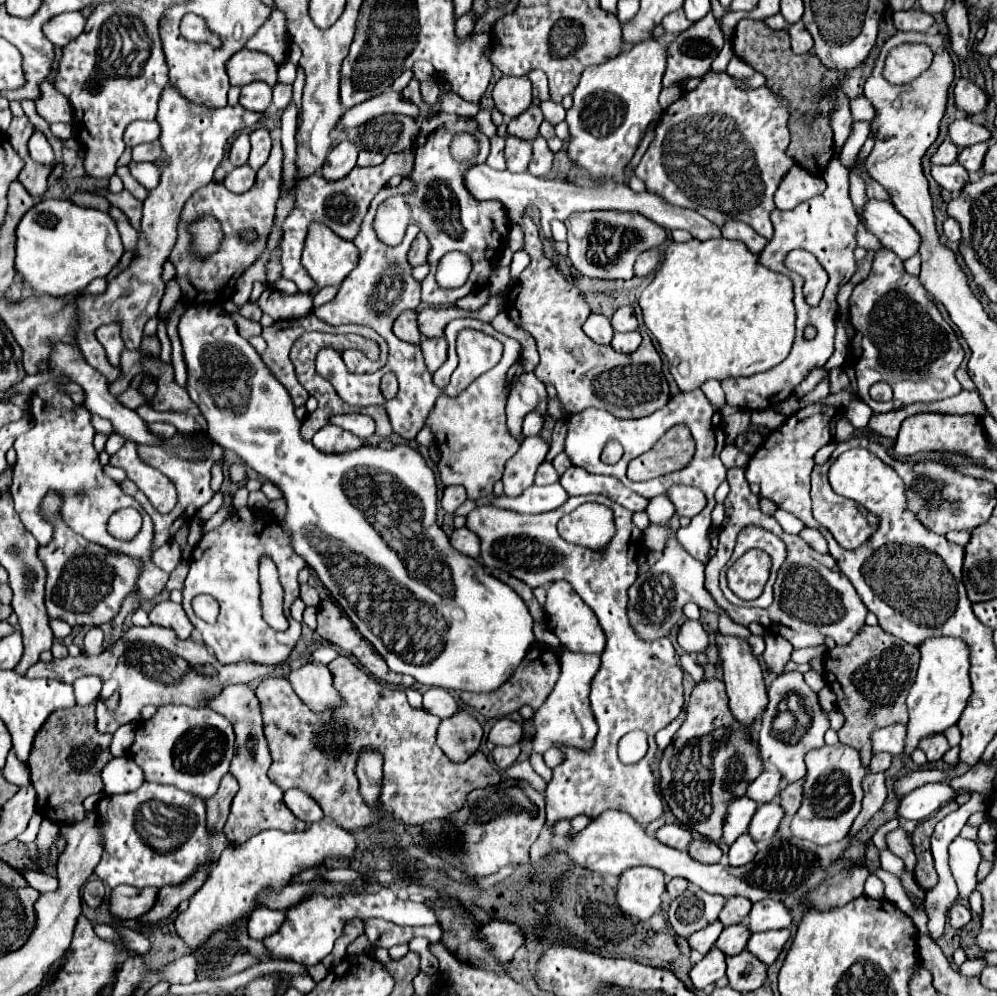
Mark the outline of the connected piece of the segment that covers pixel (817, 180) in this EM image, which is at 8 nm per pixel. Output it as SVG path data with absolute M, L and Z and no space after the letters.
M791 168L775 192L775 206L781 210L793 210L801 202L807 202L813 196L823 194L825 186L827 184L821 176L809 174L807 170Z

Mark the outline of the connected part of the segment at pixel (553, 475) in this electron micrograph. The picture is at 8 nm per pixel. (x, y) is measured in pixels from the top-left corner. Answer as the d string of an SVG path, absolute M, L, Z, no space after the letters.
M543 462L543 464L537 468L537 474L535 474L535 484L537 484L537 486L553 484L558 480L559 475L553 470L551 462Z

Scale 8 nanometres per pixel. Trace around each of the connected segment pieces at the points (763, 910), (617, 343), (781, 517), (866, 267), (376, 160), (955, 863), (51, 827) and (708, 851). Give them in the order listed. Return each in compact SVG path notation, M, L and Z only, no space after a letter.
M761 900L761 902L755 902L751 908L747 928L751 934L755 934L755 932L787 928L789 924L791 924L791 914L781 902Z
M639 330L635 332L627 332L627 334L621 334L621 332L615 332L613 340L611 340L611 348L615 352L623 352L623 354L631 354L639 348L641 344L641 334Z
M777 510L775 514L773 514L773 518L781 524L781 528L785 530L785 532L789 532L789 534L799 534L803 528L805 528L805 524L797 518L797 516L793 516L793 514L789 514L789 512L783 512L783 510Z
M869 252L867 258L863 258L863 262L859 262L859 270L857 270L857 272L853 274L853 278L851 278L853 284L859 284L863 278L869 276L869 272L871 272L871 260L873 260L873 254Z
M363 150L363 152L359 152L357 166L377 166L377 164L381 164L383 160L385 160L385 156L381 156L381 154L377 154L377 152L367 152L367 150Z
M957 836L949 846L949 860L951 860L951 872L959 886L959 898L967 900L977 886L975 872L981 862L981 852L973 840Z
M43 820L41 822L41 830L39 830L39 836L37 836L37 846L41 852L47 852L49 846L57 840L57 834L59 834L59 826L55 822L49 822L49 820Z
M699 836L693 838L693 842L689 844L687 852L689 852L691 858L695 858L697 862L703 862L703 864L715 864L715 862L721 860L719 846L713 844L713 842L705 842Z

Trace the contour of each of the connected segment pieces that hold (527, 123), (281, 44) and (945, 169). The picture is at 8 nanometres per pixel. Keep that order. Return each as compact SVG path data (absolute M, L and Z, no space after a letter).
M531 104L523 114L519 114L517 118L513 118L507 126L507 132L511 136L523 138L523 140L533 140L539 132L539 126L543 122L543 114L541 108L537 104Z
M273 10L269 22L265 22L261 30L257 30L257 34L247 42L245 48L265 52L275 60L277 66L281 66L287 60L289 44L291 38L287 32L287 16L281 10Z
M953 162L949 166L931 166L931 176L935 178L935 182L941 188L945 188L949 192L955 192L955 190L959 192L969 182L967 170L957 162Z

